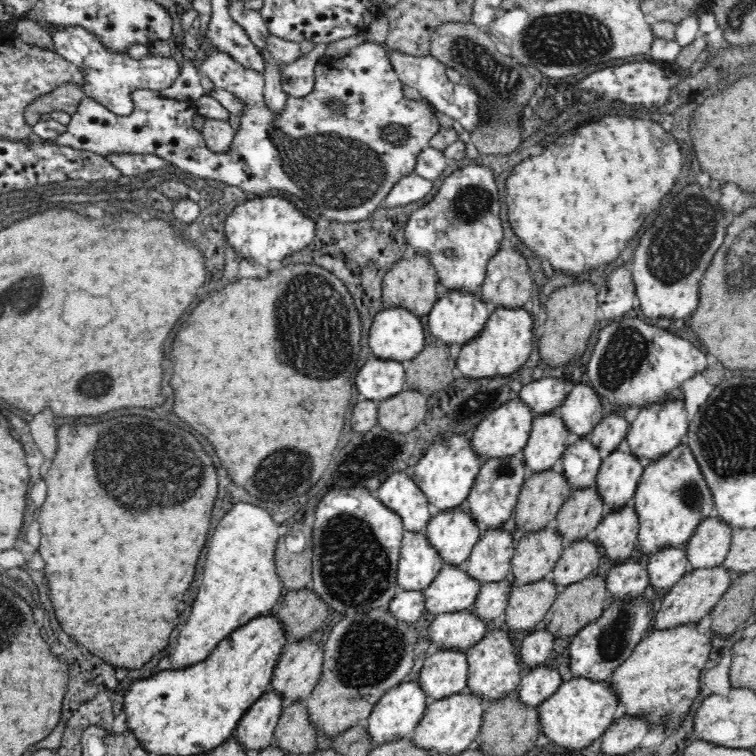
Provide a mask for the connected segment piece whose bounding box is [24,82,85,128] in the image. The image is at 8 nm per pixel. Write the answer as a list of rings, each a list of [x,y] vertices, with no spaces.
[[[71,82],[61,84],[52,92],[39,96],[25,108],[25,121],[33,128],[38,121],[37,115],[54,110],[63,110],[72,116],[84,96],[84,89],[80,85]]]

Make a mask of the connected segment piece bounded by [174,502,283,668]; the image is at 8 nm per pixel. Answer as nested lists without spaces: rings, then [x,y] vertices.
[[[240,502],[220,520],[206,550],[202,572],[206,586],[198,592],[192,616],[188,624],[182,626],[174,648],[177,668],[202,662],[224,638],[228,638],[228,634],[252,618],[272,612],[282,596],[283,587],[275,567],[278,539],[278,528],[270,514],[252,504]]]

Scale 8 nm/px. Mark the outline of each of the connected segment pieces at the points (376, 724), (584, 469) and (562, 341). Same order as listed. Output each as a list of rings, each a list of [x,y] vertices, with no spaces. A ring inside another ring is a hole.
[[[404,680],[398,686],[387,690],[374,705],[365,722],[369,737],[375,742],[373,746],[411,736],[416,725],[422,720],[428,702],[428,696],[418,682]]]
[[[586,436],[574,439],[560,458],[562,475],[566,476],[573,492],[595,485],[602,460],[601,452]]]
[[[590,282],[572,284],[556,289],[545,303],[547,313],[545,328],[539,340],[539,353],[542,360],[552,368],[564,366],[586,352],[586,346],[592,340],[592,332],[599,316],[597,288]]]

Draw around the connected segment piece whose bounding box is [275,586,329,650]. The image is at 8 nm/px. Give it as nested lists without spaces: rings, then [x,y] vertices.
[[[310,586],[302,590],[290,590],[283,598],[275,616],[285,630],[287,642],[283,650],[286,650],[287,644],[300,638],[319,635],[325,626],[329,607]]]

